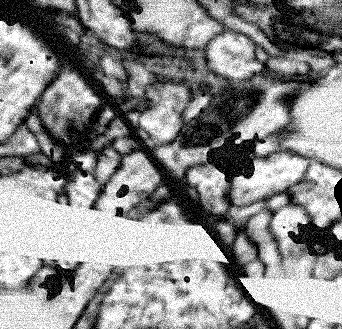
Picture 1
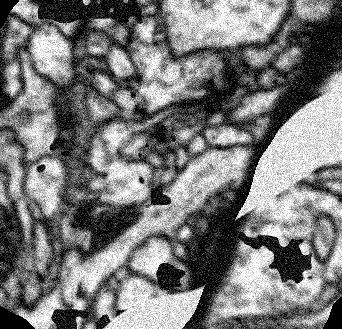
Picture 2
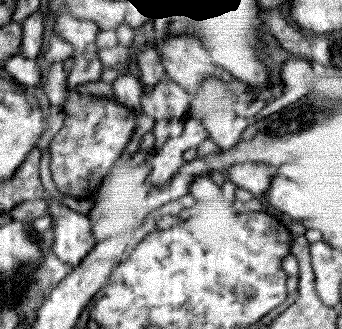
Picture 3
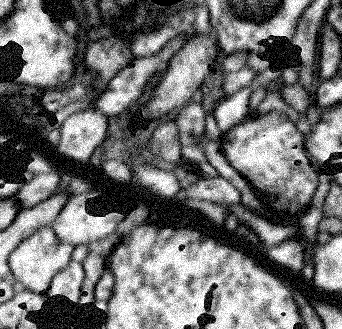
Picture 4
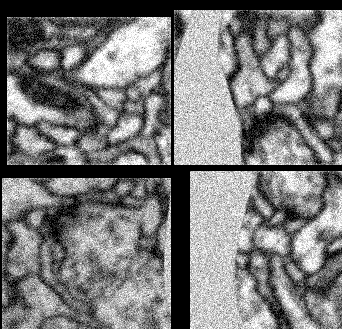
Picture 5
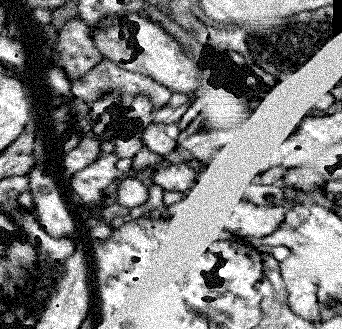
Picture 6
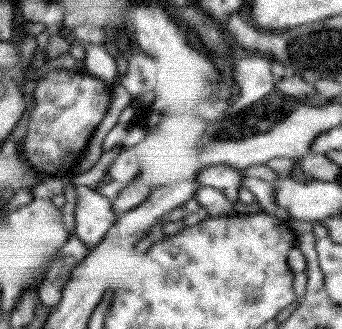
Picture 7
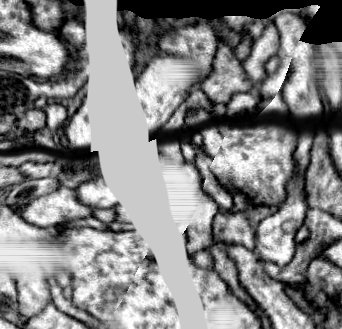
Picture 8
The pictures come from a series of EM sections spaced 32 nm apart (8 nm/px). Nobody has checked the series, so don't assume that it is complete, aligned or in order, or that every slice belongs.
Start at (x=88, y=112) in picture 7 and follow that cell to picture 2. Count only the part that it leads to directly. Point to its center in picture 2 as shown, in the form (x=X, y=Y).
(x=153, y=79)

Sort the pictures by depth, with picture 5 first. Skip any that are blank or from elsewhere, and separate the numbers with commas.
5, 8, 6, 3, 7, 4, 1, 2

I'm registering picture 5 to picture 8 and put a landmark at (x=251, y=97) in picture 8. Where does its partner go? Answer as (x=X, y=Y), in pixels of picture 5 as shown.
(x=268, y=99)

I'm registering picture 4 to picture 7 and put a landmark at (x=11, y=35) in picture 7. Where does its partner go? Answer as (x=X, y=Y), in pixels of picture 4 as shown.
(x=323, y=72)

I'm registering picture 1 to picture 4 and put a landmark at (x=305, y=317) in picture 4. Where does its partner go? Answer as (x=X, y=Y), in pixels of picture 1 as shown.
(x=87, y=326)

